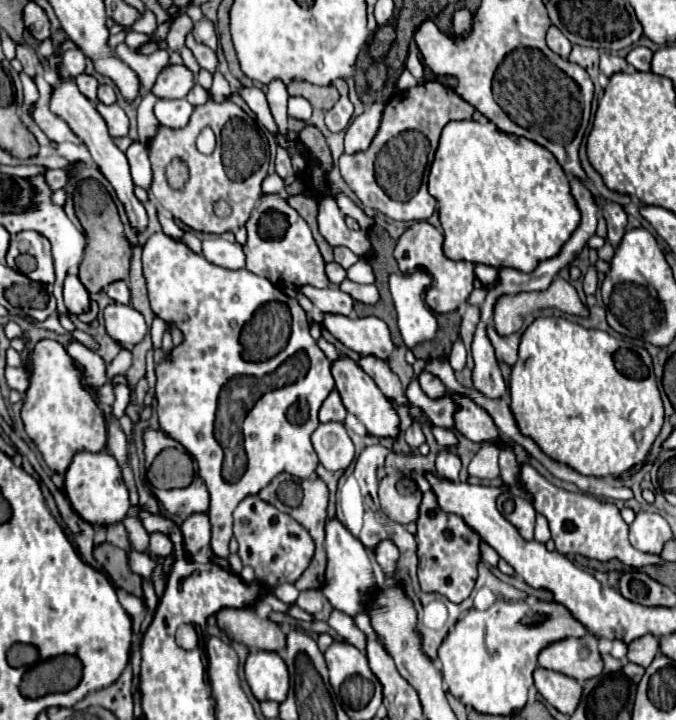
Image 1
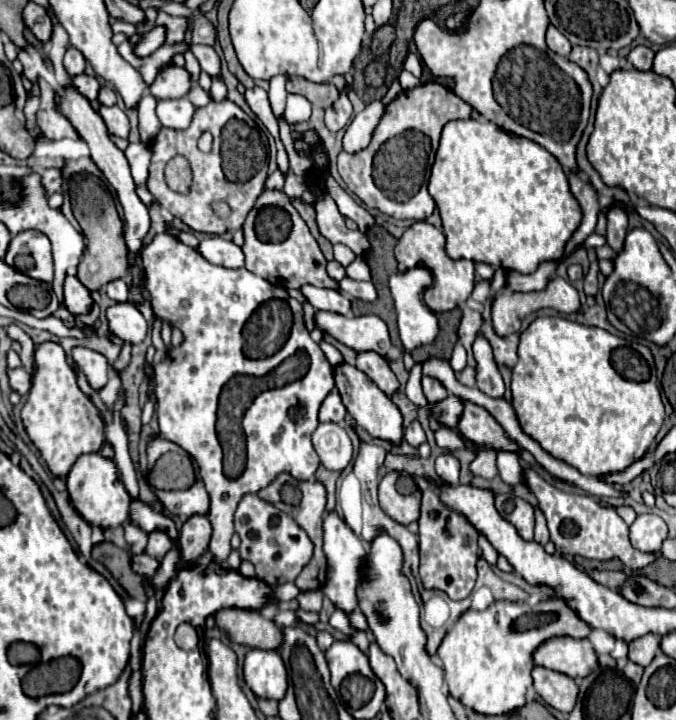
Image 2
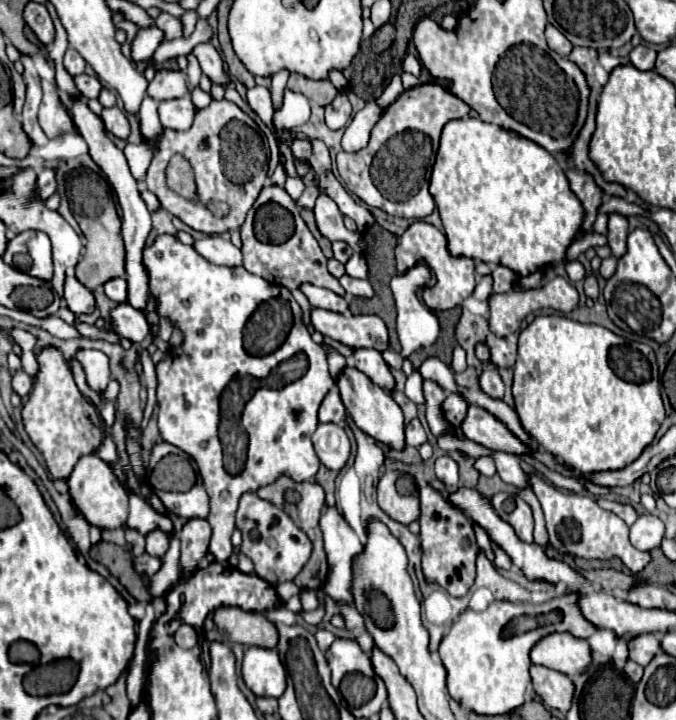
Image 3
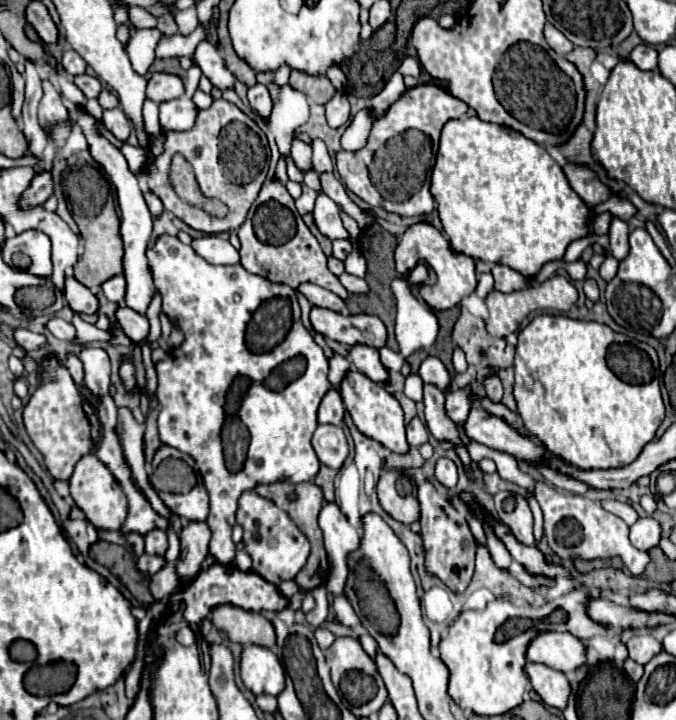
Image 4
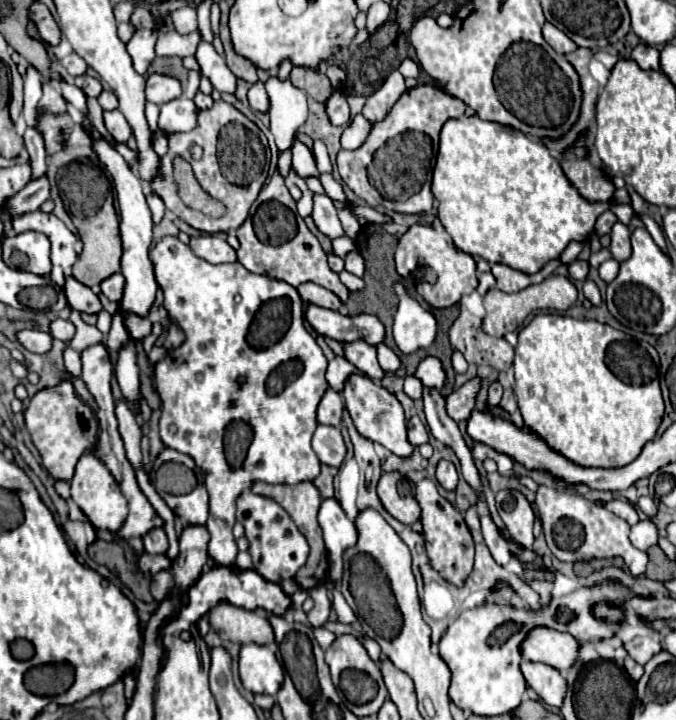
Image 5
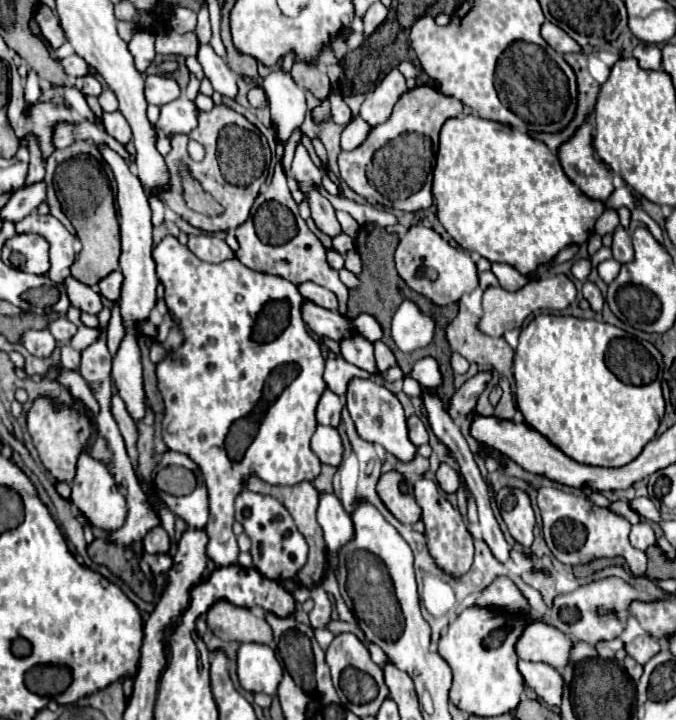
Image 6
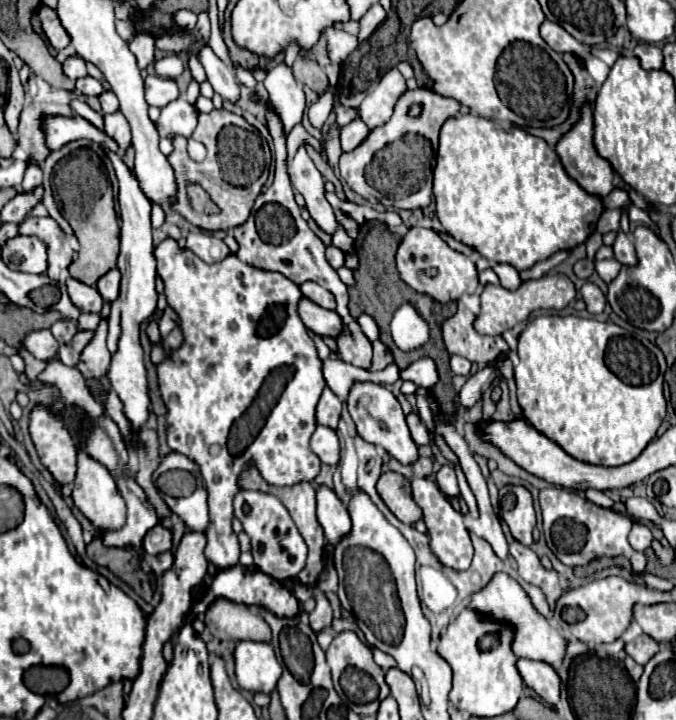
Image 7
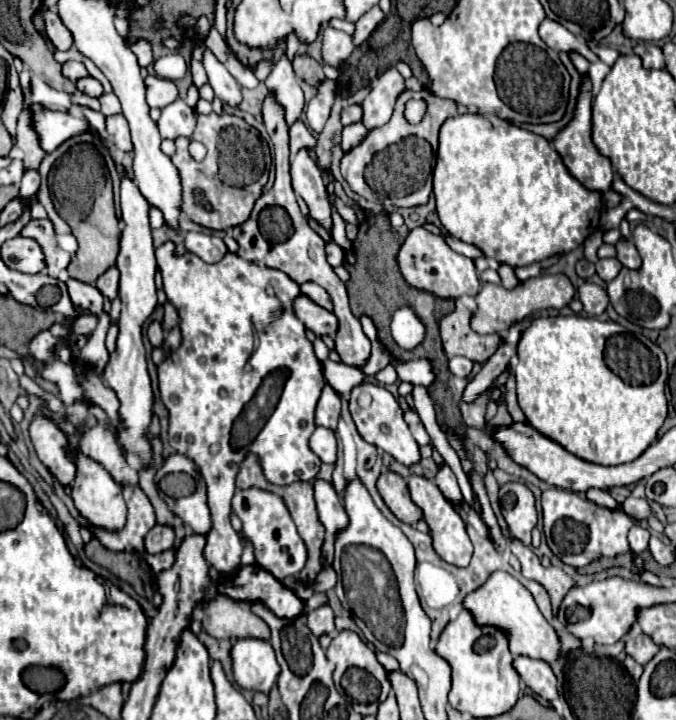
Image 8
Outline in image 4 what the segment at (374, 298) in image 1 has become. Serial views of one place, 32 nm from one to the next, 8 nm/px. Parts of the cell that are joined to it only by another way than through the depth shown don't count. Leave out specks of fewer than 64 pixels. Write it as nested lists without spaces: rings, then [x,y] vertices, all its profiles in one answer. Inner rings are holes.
[[[344,272],[344,274],[340,276],[340,282],[342,282],[342,286],[348,290],[348,294],[364,294],[364,292],[368,292],[368,282],[362,280],[362,278],[350,276],[348,272]]]

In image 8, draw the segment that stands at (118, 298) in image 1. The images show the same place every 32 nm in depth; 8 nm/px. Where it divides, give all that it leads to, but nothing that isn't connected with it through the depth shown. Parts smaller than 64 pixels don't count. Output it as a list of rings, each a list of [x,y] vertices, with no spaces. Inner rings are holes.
[[[108,268],[96,282],[96,288],[100,290],[100,294],[108,300],[114,300],[118,296],[118,280],[120,280],[120,274],[118,274],[118,268]]]

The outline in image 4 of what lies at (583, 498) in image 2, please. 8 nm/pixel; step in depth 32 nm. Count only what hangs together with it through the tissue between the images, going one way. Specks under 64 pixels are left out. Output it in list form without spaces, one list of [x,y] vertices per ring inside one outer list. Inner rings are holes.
[[[536,482],[534,496],[540,502],[540,508],[544,512],[544,528],[546,528],[546,540],[552,552],[556,552],[560,558],[584,558],[584,560],[594,560],[594,558],[614,558],[620,556],[626,568],[638,576],[644,572],[646,564],[650,562],[648,552],[642,552],[634,548],[628,540],[628,524],[606,512],[600,504],[592,502],[586,496],[580,494],[570,494],[556,490],[554,486]]]

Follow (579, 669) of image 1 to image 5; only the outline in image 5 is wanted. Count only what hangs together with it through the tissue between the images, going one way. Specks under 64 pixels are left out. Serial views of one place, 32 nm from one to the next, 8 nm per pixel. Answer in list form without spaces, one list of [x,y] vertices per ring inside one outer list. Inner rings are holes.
[[[536,628],[522,646],[522,658],[530,662],[544,662],[560,672],[566,672],[572,668],[572,664],[580,662],[578,650],[580,642],[572,634],[550,628]]]

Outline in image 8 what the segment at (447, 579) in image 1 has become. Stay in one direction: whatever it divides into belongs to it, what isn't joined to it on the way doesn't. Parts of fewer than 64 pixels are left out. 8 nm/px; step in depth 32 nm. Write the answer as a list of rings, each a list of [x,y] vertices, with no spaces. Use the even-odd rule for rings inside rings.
[[[410,476],[408,478],[408,488],[410,488],[410,494],[412,494],[412,500],[422,508],[424,512],[424,520],[430,528],[430,536],[432,536],[432,546],[436,550],[436,554],[448,562],[448,564],[454,564],[458,568],[466,568],[470,564],[470,558],[472,558],[472,542],[466,534],[466,524],[464,520],[460,518],[460,514],[452,508],[452,504],[442,496],[442,492],[438,490],[436,482],[434,480],[428,480],[428,478],[420,478],[420,476]]]

